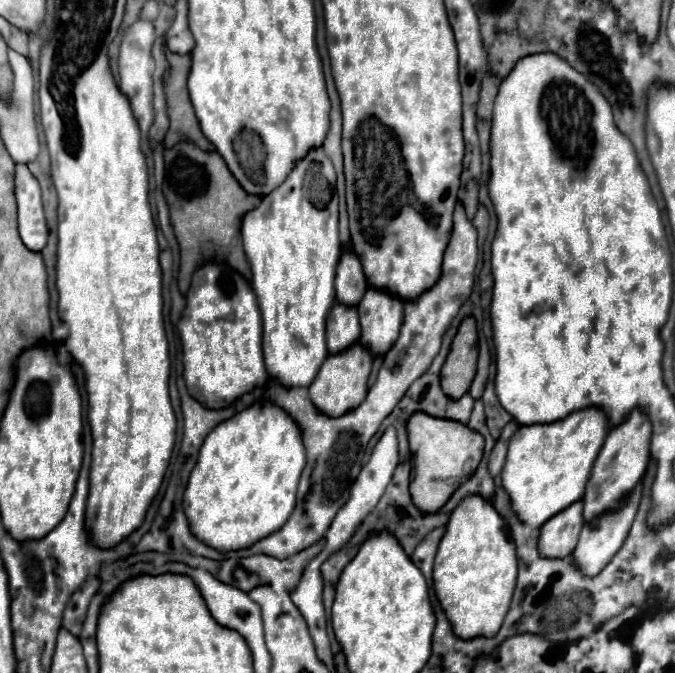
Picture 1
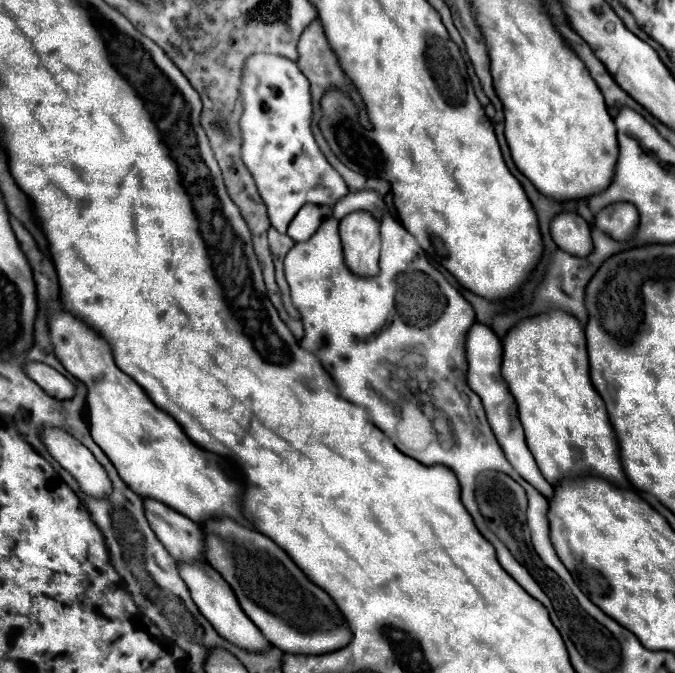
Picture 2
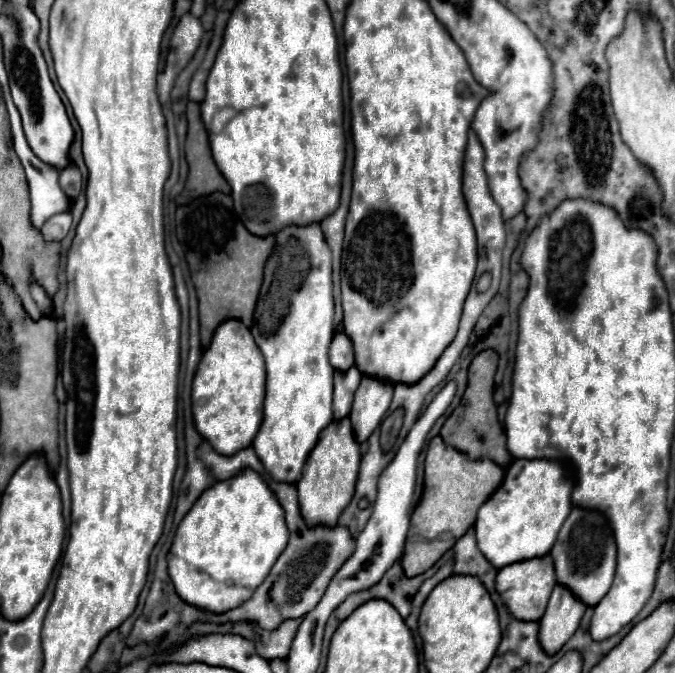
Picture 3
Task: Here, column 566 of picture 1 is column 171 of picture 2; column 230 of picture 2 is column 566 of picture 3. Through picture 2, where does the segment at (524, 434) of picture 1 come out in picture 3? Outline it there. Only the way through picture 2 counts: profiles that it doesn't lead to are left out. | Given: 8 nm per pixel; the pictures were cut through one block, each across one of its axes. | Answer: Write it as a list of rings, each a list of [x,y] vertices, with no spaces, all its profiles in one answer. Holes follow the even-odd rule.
[[[514,460],[506,470],[500,488],[482,504],[476,516],[476,540],[484,558],[496,568],[518,560],[544,556],[554,546],[554,540],[570,514],[574,484],[566,480],[562,464],[556,460]]]

